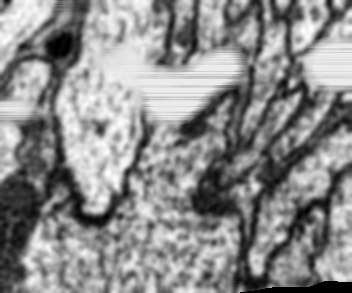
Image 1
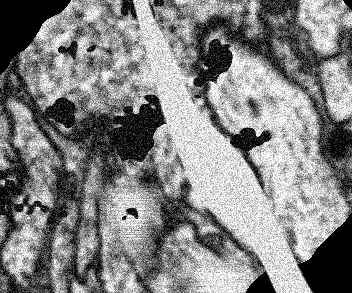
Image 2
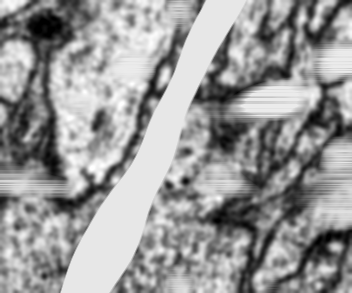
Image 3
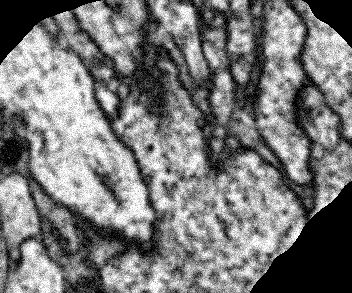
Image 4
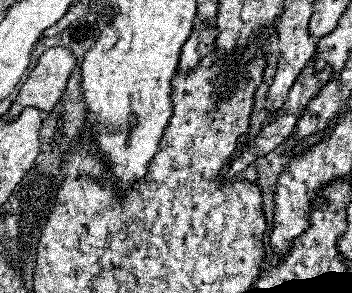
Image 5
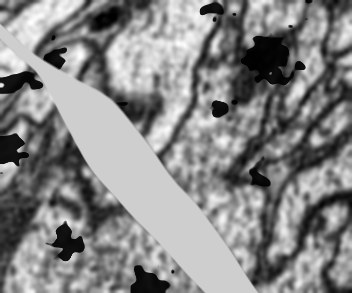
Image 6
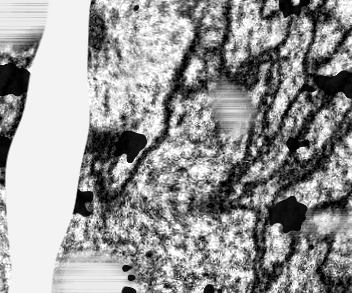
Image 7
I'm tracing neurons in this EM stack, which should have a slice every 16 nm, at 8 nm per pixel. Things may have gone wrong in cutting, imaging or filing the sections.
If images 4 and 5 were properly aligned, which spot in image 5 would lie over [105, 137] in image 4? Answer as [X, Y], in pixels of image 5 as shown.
[161, 85]

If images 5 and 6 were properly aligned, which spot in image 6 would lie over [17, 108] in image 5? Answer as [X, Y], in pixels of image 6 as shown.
[11, 115]

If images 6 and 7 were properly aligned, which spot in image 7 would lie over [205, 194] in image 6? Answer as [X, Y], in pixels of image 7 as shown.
[186, 223]

